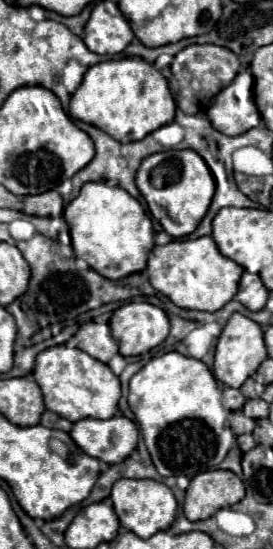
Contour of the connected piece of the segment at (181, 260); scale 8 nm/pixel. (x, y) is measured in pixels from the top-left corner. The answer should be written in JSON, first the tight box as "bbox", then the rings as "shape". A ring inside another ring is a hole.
{"bbox":[148,237,244,311],"shape":[[[212,237],[198,239],[174,239],[168,245],[154,247],[148,259],[150,283],[156,291],[164,293],[174,305],[182,309],[218,311],[238,291],[238,283],[244,269],[232,259],[224,257]]]}

